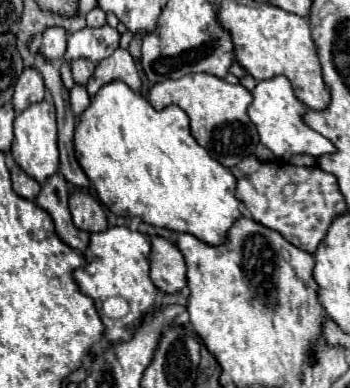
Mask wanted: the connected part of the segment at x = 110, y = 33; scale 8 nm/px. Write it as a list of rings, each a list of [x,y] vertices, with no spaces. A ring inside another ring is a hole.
[[[109,24],[99,28],[83,28],[69,36],[65,60],[71,62],[75,58],[89,58],[93,62],[99,62],[113,54],[113,50],[119,48],[121,34],[117,28],[111,28]]]

